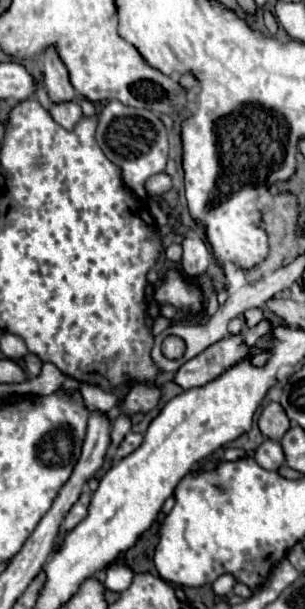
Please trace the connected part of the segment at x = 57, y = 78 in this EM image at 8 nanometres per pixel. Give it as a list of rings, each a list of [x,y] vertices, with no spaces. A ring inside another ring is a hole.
[[[56,47],[44,49],[42,63],[44,63],[44,83],[46,83],[50,99],[52,101],[72,101],[74,99],[74,87],[70,85],[68,69],[62,63]]]

